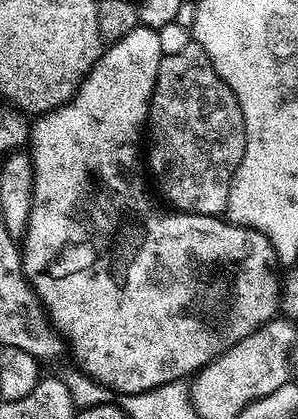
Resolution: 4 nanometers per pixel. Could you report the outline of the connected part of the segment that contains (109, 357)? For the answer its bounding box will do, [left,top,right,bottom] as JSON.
[20,27,281,395]

